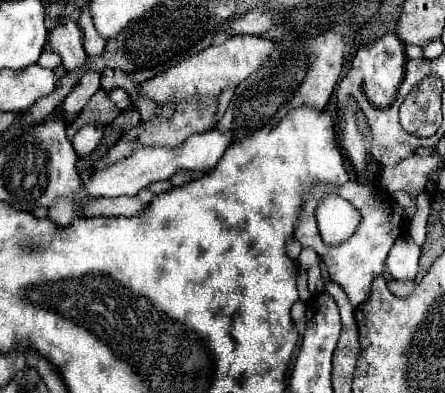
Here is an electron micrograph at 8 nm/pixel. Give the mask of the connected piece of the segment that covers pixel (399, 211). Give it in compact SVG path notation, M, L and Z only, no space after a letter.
M349 180L343 186L335 186L335 192L339 196L343 196L345 200L349 200L351 204L355 204L355 208L361 214L361 222L355 230L355 234L337 246L327 246L321 240L321 234L319 234L319 228L315 222L315 214L313 214L315 202L313 202L313 198L307 198L301 204L301 212L297 218L297 240L301 242L301 246L313 248L321 256L321 260L325 262L325 266L329 270L329 278L345 290L345 294L349 296L353 306L359 306L369 296L373 278L383 272L389 250L393 248L395 240L405 230L405 210L387 192L381 192L371 184L359 184L359 182Z

